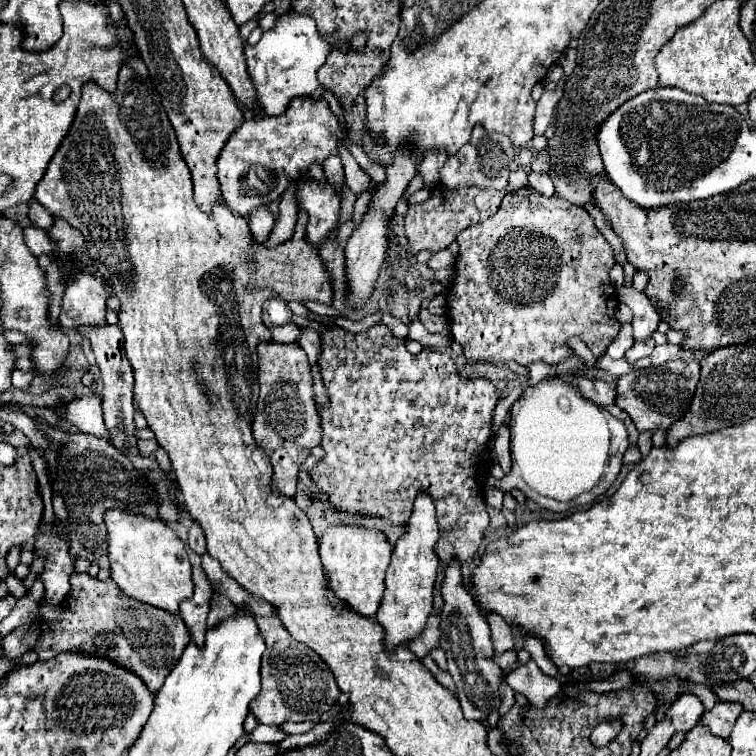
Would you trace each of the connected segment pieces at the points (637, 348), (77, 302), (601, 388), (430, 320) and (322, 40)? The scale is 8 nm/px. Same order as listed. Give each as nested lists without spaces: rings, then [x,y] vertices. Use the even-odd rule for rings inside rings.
[[[635,341],[633,349],[629,349],[629,351],[625,353],[625,359],[627,359],[629,363],[635,363],[635,361],[639,359],[639,355],[649,355],[651,349],[653,349],[653,345],[651,345],[649,341]],[[631,355],[633,355],[633,357],[631,357]]]
[[[73,269],[75,279],[67,287],[59,325],[65,329],[77,329],[77,327],[103,327],[105,321],[105,299],[109,295],[109,289],[103,285],[103,279],[95,273],[89,275],[81,269]]]
[[[579,379],[579,391],[591,399],[593,403],[597,403],[599,407],[607,407],[615,403],[615,387],[601,381],[601,379]]]
[[[427,309],[419,311],[419,319],[421,319],[421,323],[425,325],[425,329],[429,333],[441,333],[445,329],[445,325],[447,325],[445,315],[431,315]]]
[[[285,13],[269,33],[263,33],[257,45],[245,45],[247,73],[255,85],[255,103],[259,105],[255,111],[259,115],[279,115],[291,99],[311,95],[317,89],[317,69],[325,63],[333,43],[327,37],[319,37],[311,17]]]

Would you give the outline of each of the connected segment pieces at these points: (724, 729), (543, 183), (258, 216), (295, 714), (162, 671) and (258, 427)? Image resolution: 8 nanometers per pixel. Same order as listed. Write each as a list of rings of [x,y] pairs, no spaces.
[[[715,703],[715,707],[711,711],[705,711],[701,717],[701,723],[707,725],[711,729],[713,735],[729,739],[731,729],[735,727],[735,721],[739,717],[739,713],[743,711],[743,705],[739,703]]]
[[[532,171],[528,175],[528,184],[537,192],[547,197],[553,196],[553,194],[555,194],[554,183],[547,174],[541,174]]]
[[[265,205],[265,207],[259,207],[257,211],[251,213],[249,217],[249,233],[253,237],[253,243],[255,245],[265,245],[271,229],[275,227],[275,213],[271,211],[271,205]]]
[[[257,617],[257,623],[263,631],[267,651],[261,661],[261,693],[251,701],[251,713],[265,725],[281,725],[285,721],[319,723],[321,715],[337,703],[341,693],[331,669],[305,643],[295,641],[279,617]]]
[[[87,573],[71,575],[71,601],[65,607],[61,621],[35,621],[41,629],[41,639],[35,645],[41,661],[53,659],[61,651],[83,651],[107,657],[129,671],[137,671],[151,693],[157,693],[179,661],[183,649],[191,641],[189,629],[179,613],[169,613],[159,607],[127,597],[119,587],[107,579],[99,581]]]
[[[275,341],[269,343],[259,343],[257,347],[259,353],[259,383],[261,383],[261,395],[257,403],[257,415],[253,421],[253,435],[259,447],[265,449],[265,453],[271,459],[273,465],[273,487],[281,491],[287,497],[295,497],[297,491],[297,475],[301,471],[301,463],[311,455],[311,449],[321,443],[323,437],[323,425],[321,425],[321,415],[317,411],[317,403],[313,399],[313,377],[311,377],[311,367],[307,361],[305,351],[299,347],[299,343],[289,343],[281,345]]]

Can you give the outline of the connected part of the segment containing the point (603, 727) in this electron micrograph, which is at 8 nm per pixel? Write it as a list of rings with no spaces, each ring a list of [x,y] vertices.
[[[605,721],[599,723],[595,727],[595,731],[591,733],[591,743],[597,745],[607,745],[611,739],[615,739],[615,735],[621,731],[621,723],[619,721]]]

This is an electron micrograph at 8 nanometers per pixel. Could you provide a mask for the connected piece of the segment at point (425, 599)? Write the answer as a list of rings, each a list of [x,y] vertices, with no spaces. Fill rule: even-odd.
[[[419,493],[415,497],[413,511],[405,525],[405,531],[393,547],[393,557],[385,577],[383,601],[375,615],[375,619],[385,629],[387,649],[393,649],[399,643],[407,643],[407,639],[413,639],[415,635],[419,635],[419,631],[423,631],[423,623],[427,621],[427,615],[433,609],[433,585],[439,567],[439,557],[435,553],[437,539],[439,531],[433,499],[427,493]]]

